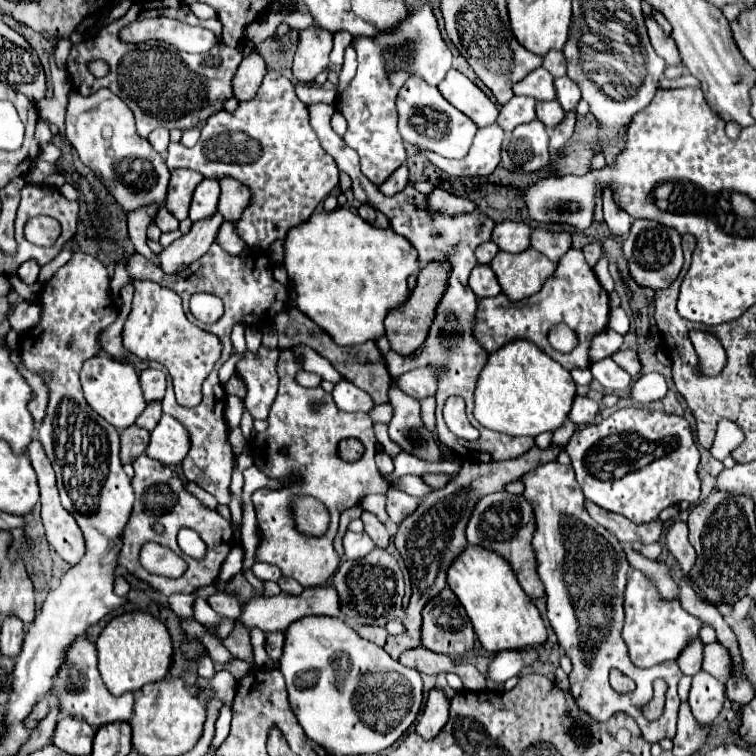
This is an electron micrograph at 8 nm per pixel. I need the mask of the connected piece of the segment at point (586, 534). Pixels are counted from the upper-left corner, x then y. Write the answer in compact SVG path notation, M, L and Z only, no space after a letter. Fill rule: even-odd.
M547 462L538 466L535 470L523 476L525 482L525 492L523 496L531 502L535 510L535 520L537 520L537 530L533 534L533 548L537 554L537 568L539 568L539 578L545 584L547 592L547 618L551 622L553 632L557 634L559 646L563 652L571 658L573 662L573 672L569 674L571 680L571 694L575 696L579 708L589 712L595 720L607 720L615 712L627 712L629 716L635 718L639 724L643 738L647 742L659 742L663 738L673 738L675 736L675 724L677 724L677 710L679 710L679 696L677 696L677 682L683 676L679 670L677 662L663 662L653 668L637 668L627 654L627 646L623 644L621 638L621 628L623 628L623 592L627 584L627 570L629 562L625 558L625 552L615 536L611 536L603 526L599 526L589 512L585 510L585 498L583 492L579 490L579 484L575 480L575 472L571 466L561 466L557 462ZM619 668L627 676L631 676L637 684L637 688L629 694L619 694L609 686L609 670ZM655 678L665 678L669 684L667 690L667 708L663 716L657 722L645 720L641 708L653 698L653 680Z

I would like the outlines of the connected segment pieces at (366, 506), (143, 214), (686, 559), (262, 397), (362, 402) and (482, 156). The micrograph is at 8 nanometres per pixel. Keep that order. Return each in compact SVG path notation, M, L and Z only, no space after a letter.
M371 494L371 496L363 498L361 508L375 514L383 524L387 522L386 496L383 496L383 494Z
M156 202L144 206L143 208L127 213L128 236L135 247L135 251L151 260L155 265L159 266L157 256L151 251L146 243L146 231L152 221L150 215L158 212L158 204Z
M673 522L665 532L665 544L669 552L675 556L675 560L679 562L683 574L689 578L689 570L695 566L695 550L687 540L687 524Z
M261 346L255 354L245 352L243 358L237 362L237 372L247 386L247 396L243 404L257 420L265 420L269 416L271 404L277 396L277 384L279 384L275 370L277 356L279 356L277 348L269 350Z
M341 380L335 384L333 400L335 400L337 408L343 412L371 412L375 406L375 402L371 400L371 396L365 390L359 390L357 386L353 386L347 380Z
M493 124L479 128L469 154L461 160L447 160L431 150L419 150L419 152L425 154L429 162L435 164L439 170L451 176L489 176L501 160L499 156L501 142L503 142L503 130L497 124Z

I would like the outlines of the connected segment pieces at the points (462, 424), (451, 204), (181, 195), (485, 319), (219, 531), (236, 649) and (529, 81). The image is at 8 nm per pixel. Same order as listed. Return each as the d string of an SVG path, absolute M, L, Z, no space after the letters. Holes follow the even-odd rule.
M449 398L449 400L445 402L443 416L445 416L445 422L447 422L449 430L451 430L455 436L465 438L465 440L475 440L475 438L479 438L479 430L473 428L471 422L467 420L463 398Z
M435 188L431 194L427 194L427 202L429 202L431 212L441 212L441 214L447 214L447 216L467 214L467 212L475 210L475 204L471 200L453 196L443 188Z
M171 170L171 182L169 182L169 192L167 192L167 210L177 218L185 220L189 216L189 204L195 186L203 180L203 176L195 170Z
M569 248L567 254L557 262L555 276L551 276L543 288L519 302L511 302L503 292L493 298L479 298L477 302L477 314L473 322L473 334L475 340L487 350L487 354L499 350L501 346L513 342L513 340L529 340L537 344L545 354L549 354L553 360L557 360L565 370L575 368L589 368L589 348L593 336L603 332L609 324L609 296L605 288L599 284L593 268L585 262L583 252L577 248ZM555 324L567 324L577 334L577 346L569 354L561 354L555 348L551 348L547 334Z
M147 454L139 456L133 462L135 468L135 476L133 476L133 490L135 490L135 504L131 510L131 518L127 520L127 526L123 530L123 546L119 550L119 566L123 566L129 574L137 576L139 580L151 584L159 594L163 594L165 598L171 594L193 594L195 590L207 586L207 584L215 584L217 576L219 576L219 568L223 564L223 560L227 558L231 544L233 544L233 528L231 524L219 514L213 512L209 508L205 508L195 496L191 496L185 486L181 476L171 470L169 466L163 466L159 462L155 462L153 458L147 458ZM155 524L161 524L165 528L163 534L157 534L153 530ZM181 528L191 528L197 530L201 540L207 544L207 554L201 560L195 558L185 558L187 562L187 572L181 578L167 578L167 576L157 576L147 572L141 564L139 564L139 550L145 542L157 542L161 546L171 548L177 556L183 558L181 548L177 546L177 532Z
M239 620L235 622L235 630L231 632L231 636L229 636L223 644L225 644L225 648L227 648L233 656L237 656L237 658L241 658L241 660L253 664L253 652L251 652L251 642L249 642L249 630L247 630Z
M541 66L527 74L519 84L515 84L513 92L529 92L529 96L535 100L553 100L555 98L553 76Z

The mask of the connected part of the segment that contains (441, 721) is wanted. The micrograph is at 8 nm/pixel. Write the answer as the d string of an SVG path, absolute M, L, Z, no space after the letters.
M433 688L427 696L427 702L425 702L425 710L421 714L421 720L417 724L417 732L425 738L425 740L431 740L435 738L441 728L447 724L447 718L449 718L449 698L445 696L445 692Z

